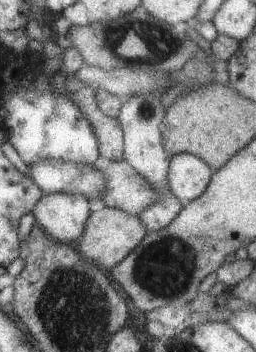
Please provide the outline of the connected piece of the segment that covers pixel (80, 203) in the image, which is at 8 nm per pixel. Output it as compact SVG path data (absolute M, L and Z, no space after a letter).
M72 193L44 194L33 210L38 224L57 240L78 244L91 216L91 199Z

